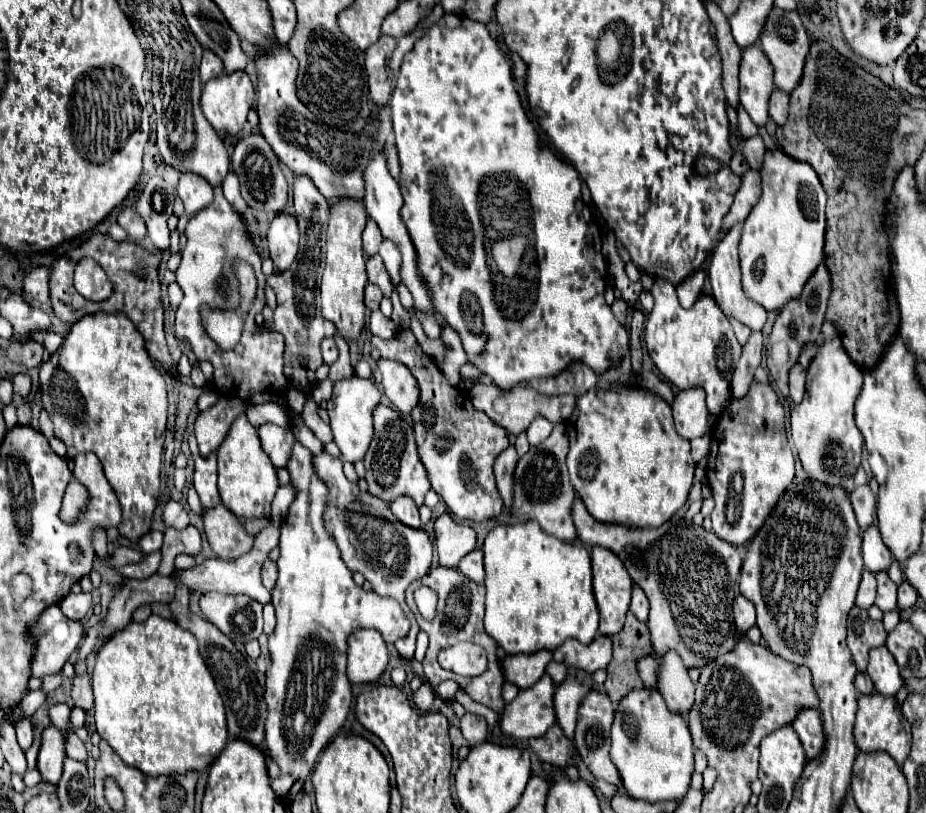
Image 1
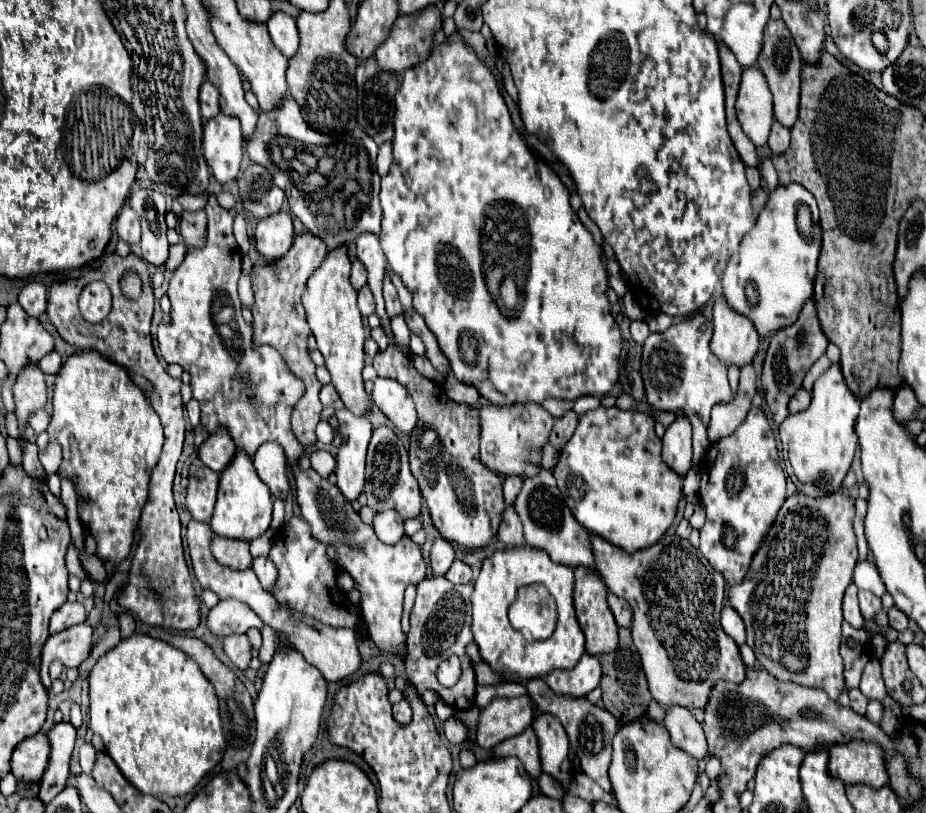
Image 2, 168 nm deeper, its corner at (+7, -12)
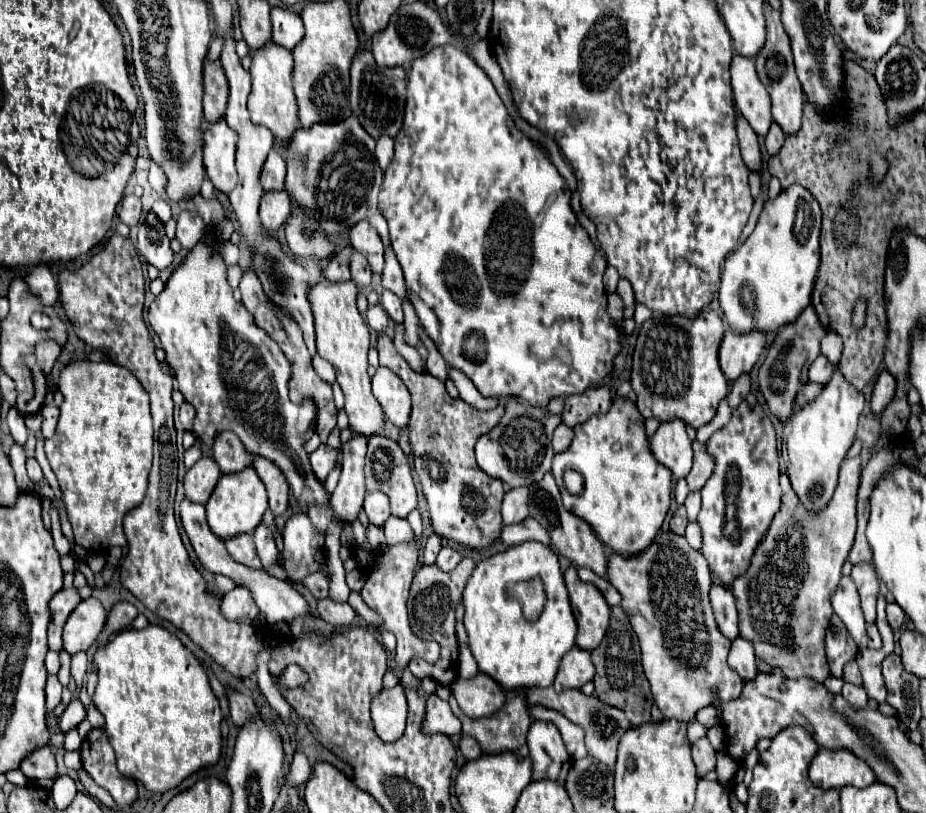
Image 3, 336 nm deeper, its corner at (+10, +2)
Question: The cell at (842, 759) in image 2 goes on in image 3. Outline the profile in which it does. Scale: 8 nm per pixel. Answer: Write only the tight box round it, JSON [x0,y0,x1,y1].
[809,748,875,790]

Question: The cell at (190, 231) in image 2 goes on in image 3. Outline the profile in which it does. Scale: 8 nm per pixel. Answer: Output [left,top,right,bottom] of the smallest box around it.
[177,210,205,250]

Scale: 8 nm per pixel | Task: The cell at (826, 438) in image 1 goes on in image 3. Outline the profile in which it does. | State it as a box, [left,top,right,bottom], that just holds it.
[783,364,865,512]

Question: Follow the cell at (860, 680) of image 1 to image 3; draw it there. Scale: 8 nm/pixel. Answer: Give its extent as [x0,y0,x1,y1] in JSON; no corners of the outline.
[841,684,867,708]

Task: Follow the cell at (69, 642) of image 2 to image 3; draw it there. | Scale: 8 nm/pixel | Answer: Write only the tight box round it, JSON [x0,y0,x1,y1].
[63,598,105,654]

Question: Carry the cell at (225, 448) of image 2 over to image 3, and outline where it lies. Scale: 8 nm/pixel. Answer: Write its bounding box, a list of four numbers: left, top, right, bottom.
[211,432,253,472]

